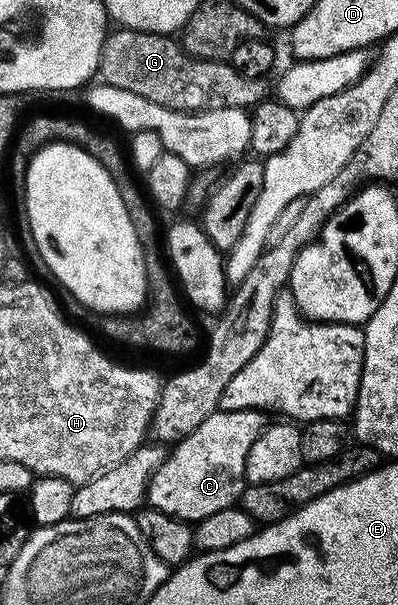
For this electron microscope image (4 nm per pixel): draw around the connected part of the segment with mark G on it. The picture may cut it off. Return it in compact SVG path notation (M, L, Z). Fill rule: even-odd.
M116 28L109 33L104 40L98 74L105 86L126 88L126 92L146 96L146 100L154 100L162 108L184 110L187 114L202 110L248 110L270 94L270 86L263 77L247 78L227 61L192 58L175 37L141 30Z

